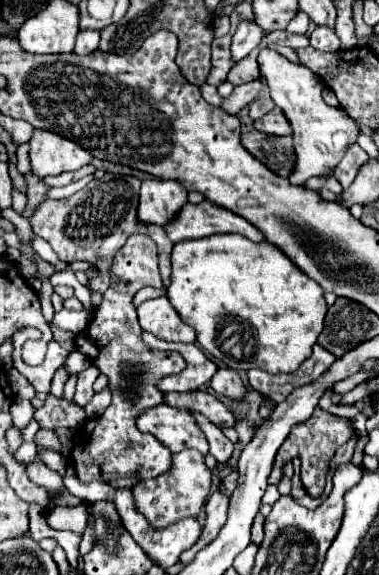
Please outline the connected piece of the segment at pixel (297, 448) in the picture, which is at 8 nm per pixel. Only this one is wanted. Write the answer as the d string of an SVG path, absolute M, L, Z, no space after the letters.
M317 406L317 410L311 414L311 418L305 420L305 422L301 422L301 424L297 424L297 426L293 426L289 438L281 444L281 450L277 452L273 463L269 482L277 484L281 480L281 474L283 474L283 470L281 470L283 462L299 456L301 458L301 480L303 480L303 486L305 486L307 494L309 496L321 496L323 488L325 488L325 474L329 470L333 454L349 438L351 438L351 428L345 424L345 420L341 416L335 416L331 412L321 410Z

